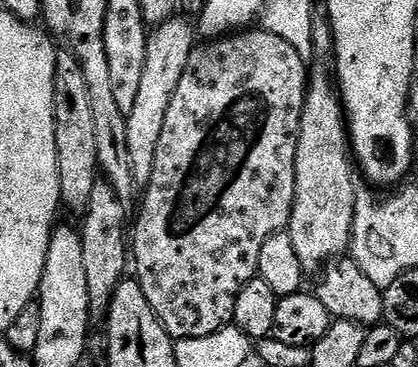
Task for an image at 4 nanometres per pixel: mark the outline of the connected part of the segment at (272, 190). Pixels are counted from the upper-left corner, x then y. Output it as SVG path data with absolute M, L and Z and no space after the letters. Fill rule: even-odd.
M245 28L223 38L208 40L197 45L196 51L190 56L190 61L186 63L186 72L182 72L178 92L174 92L174 100L166 116L166 128L158 144L160 154L156 157L156 169L150 183L152 191L148 194L148 207L141 212L137 222L135 219L134 233L130 238L130 250L134 255L134 274L135 270L137 274L135 277L142 292L146 292L146 298L150 300L166 332L174 340L210 336L229 325L234 316L234 304L238 304L238 294L260 273L262 246L270 236L288 229L296 195L296 157L300 139L300 121L304 111L304 101L308 95L310 77L309 67L307 65L304 67L304 61L306 61L305 55L298 53L286 40L282 40L282 36L274 36L263 28Z

